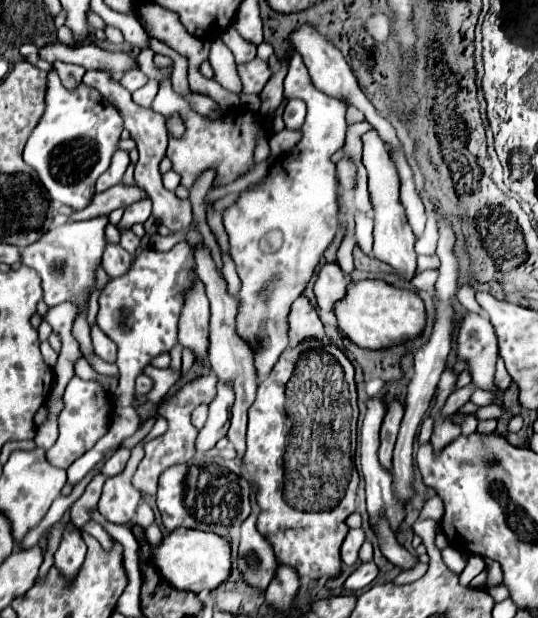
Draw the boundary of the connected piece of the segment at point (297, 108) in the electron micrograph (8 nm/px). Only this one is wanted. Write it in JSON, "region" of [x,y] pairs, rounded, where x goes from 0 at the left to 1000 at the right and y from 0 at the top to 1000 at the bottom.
{"region":[[[539,160],[528,180],[532,206],[558,209],[565,202],[565,189],[569,189],[569,167],[561,167],[561,160]]]}

